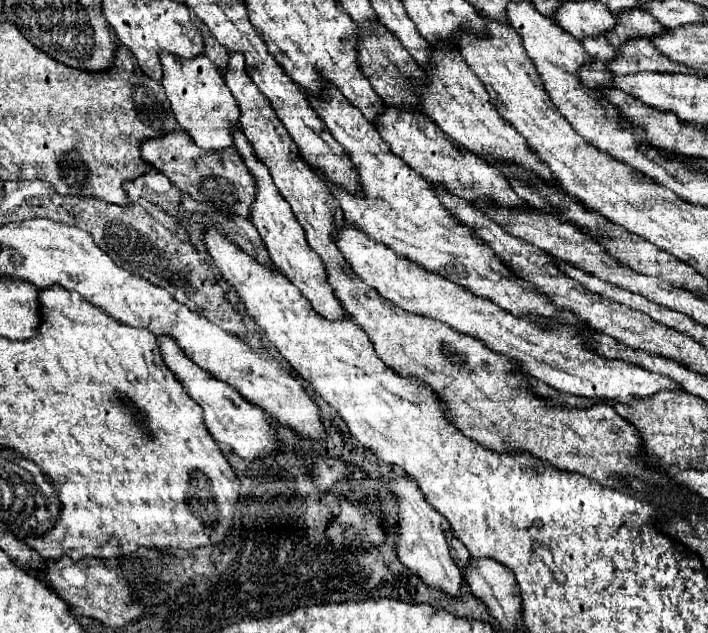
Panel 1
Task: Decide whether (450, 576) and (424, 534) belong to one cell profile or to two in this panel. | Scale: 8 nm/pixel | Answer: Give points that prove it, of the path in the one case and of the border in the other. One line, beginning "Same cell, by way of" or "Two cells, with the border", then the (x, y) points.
Same cell, by way of (444, 561)

